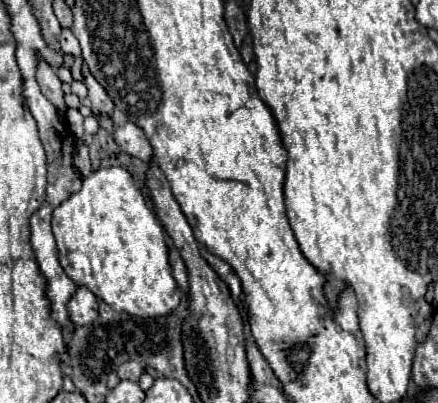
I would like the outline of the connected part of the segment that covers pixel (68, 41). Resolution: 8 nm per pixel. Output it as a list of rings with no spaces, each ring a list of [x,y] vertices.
[[[64,28],[62,34],[60,34],[60,46],[62,46],[62,52],[66,54],[72,54],[72,56],[80,56],[80,44],[76,40],[76,36],[72,34],[70,28]]]

